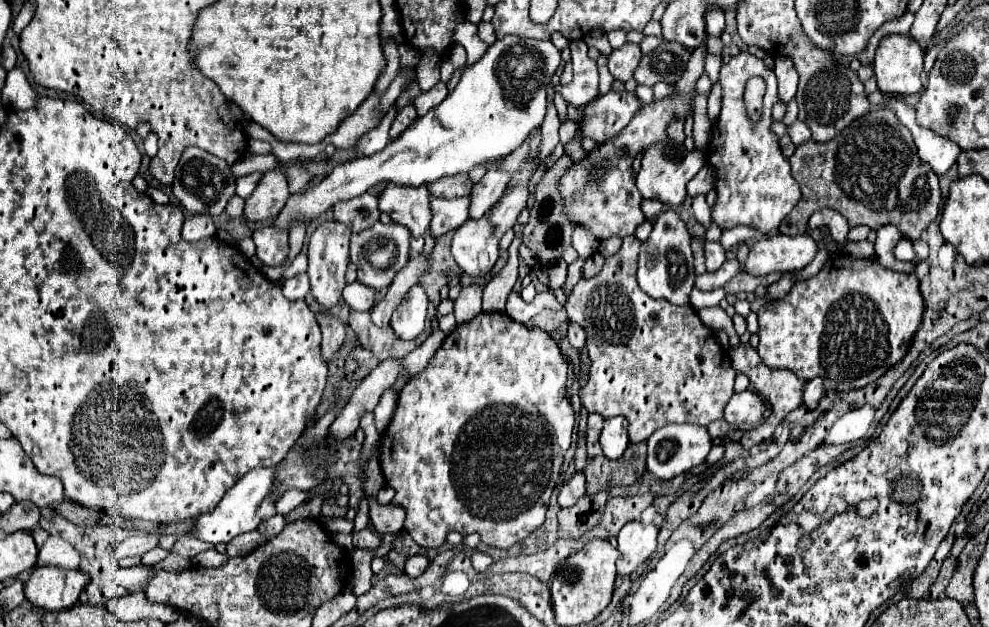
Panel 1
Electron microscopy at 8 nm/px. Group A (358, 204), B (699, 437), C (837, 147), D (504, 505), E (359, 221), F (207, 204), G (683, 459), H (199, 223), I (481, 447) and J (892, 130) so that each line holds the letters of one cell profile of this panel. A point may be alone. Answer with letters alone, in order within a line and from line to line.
A E
B G
C J
D I
F
H

